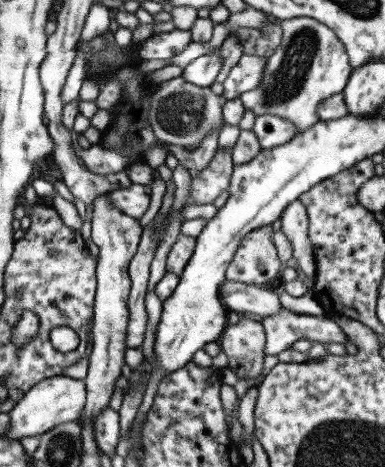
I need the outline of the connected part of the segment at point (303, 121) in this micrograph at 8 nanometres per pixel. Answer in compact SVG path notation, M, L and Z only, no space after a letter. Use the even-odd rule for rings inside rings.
M316 18L281 20L280 27L282 39L268 58L261 85L239 98L256 116L270 114L292 122L299 134L321 120L316 113L318 104L344 91L353 67L336 32Z

